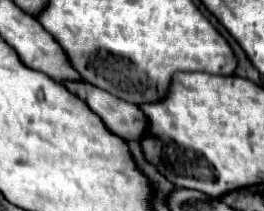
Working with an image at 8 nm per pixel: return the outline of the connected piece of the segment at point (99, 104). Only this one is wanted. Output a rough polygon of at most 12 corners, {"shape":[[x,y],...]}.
{"shape":[[62,81],[122,139],[138,141],[146,117],[84,81]]}

